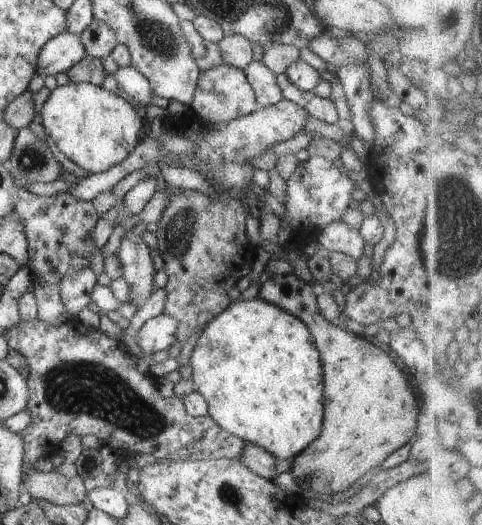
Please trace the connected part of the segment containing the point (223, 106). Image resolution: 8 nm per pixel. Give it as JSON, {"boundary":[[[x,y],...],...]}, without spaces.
{"boundary":[[[224,64],[201,72],[190,107],[204,124],[216,124],[249,115],[259,107],[259,104],[244,71]]]}

